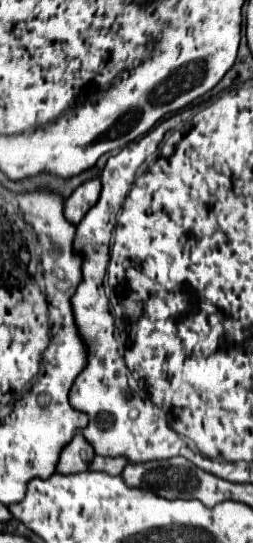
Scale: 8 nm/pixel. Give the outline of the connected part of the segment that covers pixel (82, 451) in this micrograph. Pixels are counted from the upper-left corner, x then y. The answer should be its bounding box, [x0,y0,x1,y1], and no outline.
[56,433,94,475]

